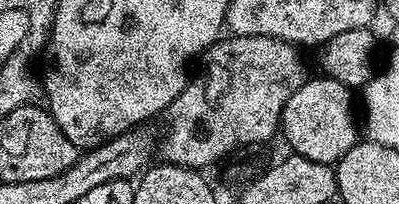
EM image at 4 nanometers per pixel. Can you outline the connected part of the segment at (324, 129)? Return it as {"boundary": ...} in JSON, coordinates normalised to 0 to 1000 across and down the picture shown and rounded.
{"boundary":[[[799,363],[772,382],[714,500],[704,593],[704,667],[719,681],[732,750],[762,765],[784,794],[842,809],[855,770],[875,755],[905,681],[905,627],[895,603],[895,529],[880,515],[882,436],[855,402]]]}

